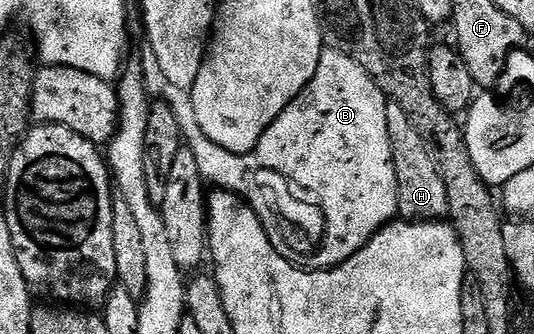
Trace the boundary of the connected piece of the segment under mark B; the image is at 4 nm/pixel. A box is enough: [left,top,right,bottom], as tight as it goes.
[186,48,398,269]

